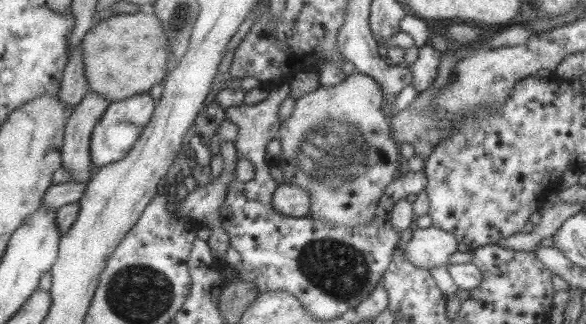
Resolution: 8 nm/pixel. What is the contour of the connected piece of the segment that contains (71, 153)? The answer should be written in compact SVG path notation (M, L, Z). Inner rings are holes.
M88 92L68 112L63 129L60 166L68 170L70 182L87 182L90 179L90 131L108 104L108 99L100 94Z

